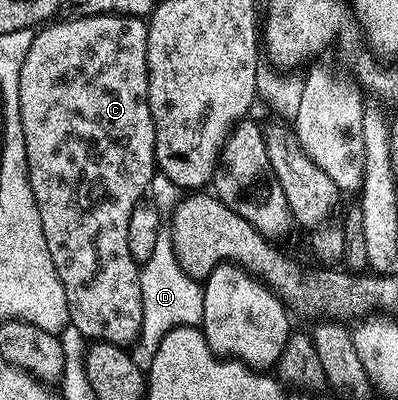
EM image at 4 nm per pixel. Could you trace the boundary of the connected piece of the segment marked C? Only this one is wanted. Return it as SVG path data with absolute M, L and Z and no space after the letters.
M77 16L75 18L67 18L61 24L57 22L48 22L43 25L33 35L30 42L30 50L26 54L26 58L22 62L22 70L18 74L18 106L20 107L20 121L22 122L22 134L26 142L26 162L28 163L28 177L30 178L30 186L34 190L34 202L38 202L38 214L42 214L42 234L46 234L46 250L50 250L50 262L54 262L54 270L58 270L58 278L62 282L62 290L66 290L66 302L68 303L68 319L70 324L77 327L89 341L103 342L105 344L119 344L121 346L131 346L140 338L142 330L142 290L140 289L140 268L132 254L132 245L130 243L130 229L133 227L132 211L136 209L140 196L149 191L152 187L152 178L157 175L156 166L156 143L154 142L154 122L150 114L150 106L148 105L148 51L146 50L146 42L148 41L148 25L141 17L138 16Z

